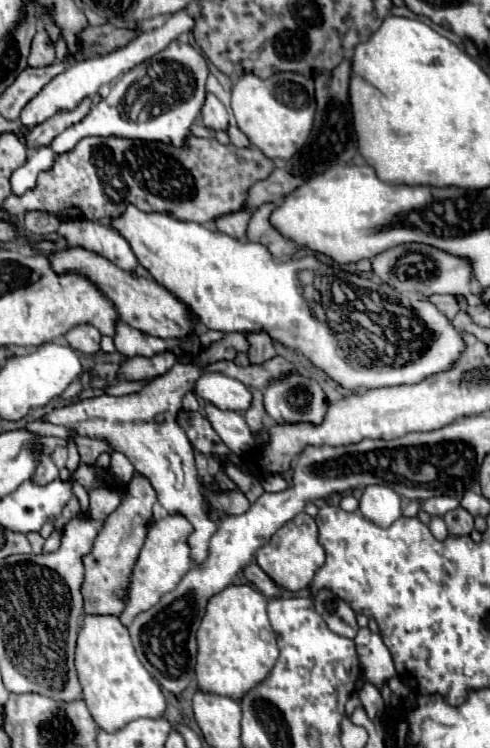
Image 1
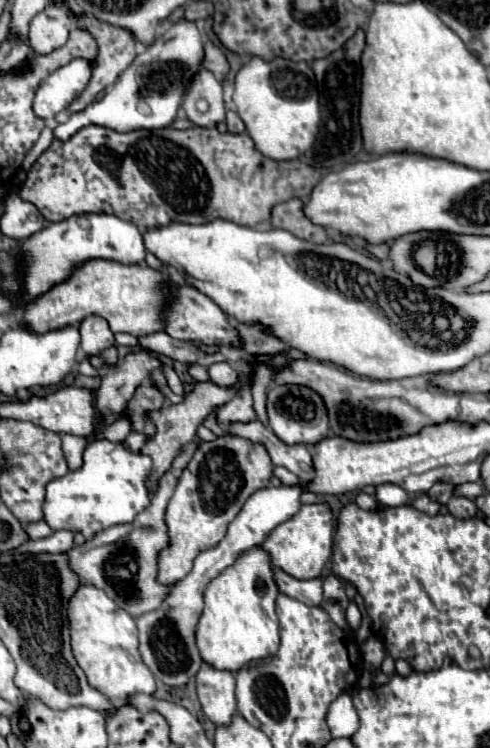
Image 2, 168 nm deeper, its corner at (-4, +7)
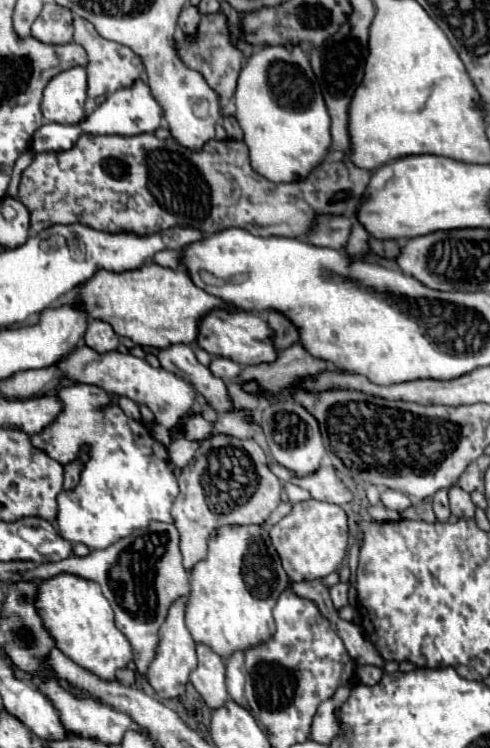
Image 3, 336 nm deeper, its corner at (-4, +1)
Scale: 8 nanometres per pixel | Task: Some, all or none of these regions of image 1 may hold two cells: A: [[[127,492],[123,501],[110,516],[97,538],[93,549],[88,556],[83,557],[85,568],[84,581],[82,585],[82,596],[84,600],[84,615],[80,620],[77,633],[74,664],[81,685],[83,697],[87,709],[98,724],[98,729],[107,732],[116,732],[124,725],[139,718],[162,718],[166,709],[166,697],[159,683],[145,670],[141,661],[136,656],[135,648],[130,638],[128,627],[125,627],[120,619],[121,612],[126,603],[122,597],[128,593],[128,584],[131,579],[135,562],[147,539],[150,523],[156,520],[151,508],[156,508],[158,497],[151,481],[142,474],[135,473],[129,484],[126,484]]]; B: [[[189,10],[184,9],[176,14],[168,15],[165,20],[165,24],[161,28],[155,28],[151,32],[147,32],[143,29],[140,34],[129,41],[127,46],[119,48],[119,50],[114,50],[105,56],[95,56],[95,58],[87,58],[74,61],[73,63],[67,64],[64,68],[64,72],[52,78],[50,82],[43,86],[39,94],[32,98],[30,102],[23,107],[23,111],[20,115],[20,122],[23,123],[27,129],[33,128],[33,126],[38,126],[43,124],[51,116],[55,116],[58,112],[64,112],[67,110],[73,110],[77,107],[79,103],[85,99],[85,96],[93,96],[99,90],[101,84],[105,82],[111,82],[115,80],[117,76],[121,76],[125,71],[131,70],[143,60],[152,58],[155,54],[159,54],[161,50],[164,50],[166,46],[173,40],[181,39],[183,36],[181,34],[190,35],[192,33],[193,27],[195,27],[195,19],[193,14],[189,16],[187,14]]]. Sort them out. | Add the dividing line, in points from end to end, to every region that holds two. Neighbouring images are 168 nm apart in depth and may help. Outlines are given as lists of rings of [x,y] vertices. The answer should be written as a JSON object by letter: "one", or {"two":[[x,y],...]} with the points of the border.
{"A":{"two":[[84,615],[86,613],[112,613],[119,615]]},"B":"one"}

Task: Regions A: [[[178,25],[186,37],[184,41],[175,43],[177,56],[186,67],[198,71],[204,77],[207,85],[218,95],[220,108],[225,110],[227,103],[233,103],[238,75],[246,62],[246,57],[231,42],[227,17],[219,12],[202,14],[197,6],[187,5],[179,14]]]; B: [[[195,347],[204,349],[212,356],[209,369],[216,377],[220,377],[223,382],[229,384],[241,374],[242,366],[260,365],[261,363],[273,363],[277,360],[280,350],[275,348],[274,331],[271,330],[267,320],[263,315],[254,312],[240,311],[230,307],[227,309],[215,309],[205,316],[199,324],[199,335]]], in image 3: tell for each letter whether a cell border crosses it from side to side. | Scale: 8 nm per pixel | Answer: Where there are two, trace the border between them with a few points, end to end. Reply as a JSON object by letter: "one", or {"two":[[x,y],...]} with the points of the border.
{"A":{"two":[[202,14],[195,31],[186,34]]},"B":{"two":[[212,356],[226,356],[242,365]]}}

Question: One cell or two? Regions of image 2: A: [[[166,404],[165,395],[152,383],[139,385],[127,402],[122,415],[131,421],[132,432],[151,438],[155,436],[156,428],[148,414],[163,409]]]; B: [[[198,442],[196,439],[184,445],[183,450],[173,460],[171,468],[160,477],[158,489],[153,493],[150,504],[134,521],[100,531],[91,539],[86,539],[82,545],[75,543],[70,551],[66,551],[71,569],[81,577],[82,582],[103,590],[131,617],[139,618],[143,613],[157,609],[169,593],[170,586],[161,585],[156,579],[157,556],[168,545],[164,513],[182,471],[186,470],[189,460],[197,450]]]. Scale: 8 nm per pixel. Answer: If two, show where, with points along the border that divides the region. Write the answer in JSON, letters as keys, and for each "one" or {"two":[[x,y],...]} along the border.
{"A":"one","B":"one"}

